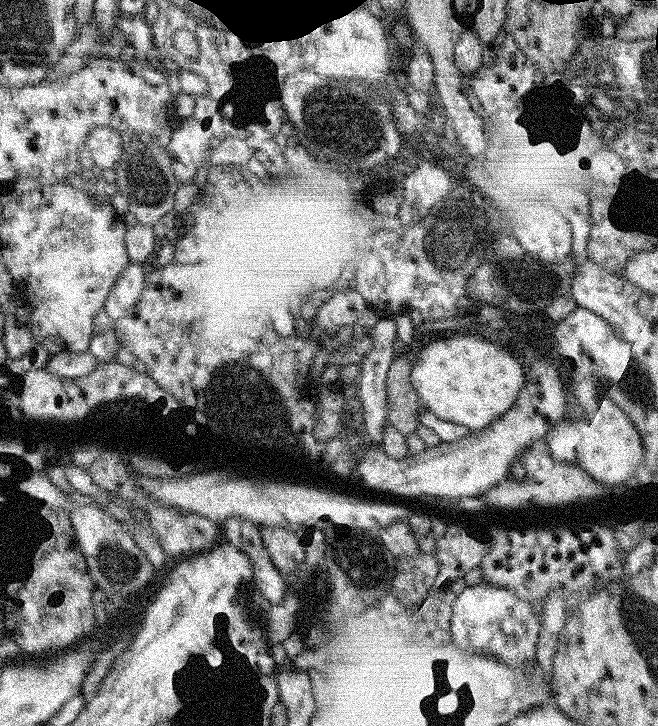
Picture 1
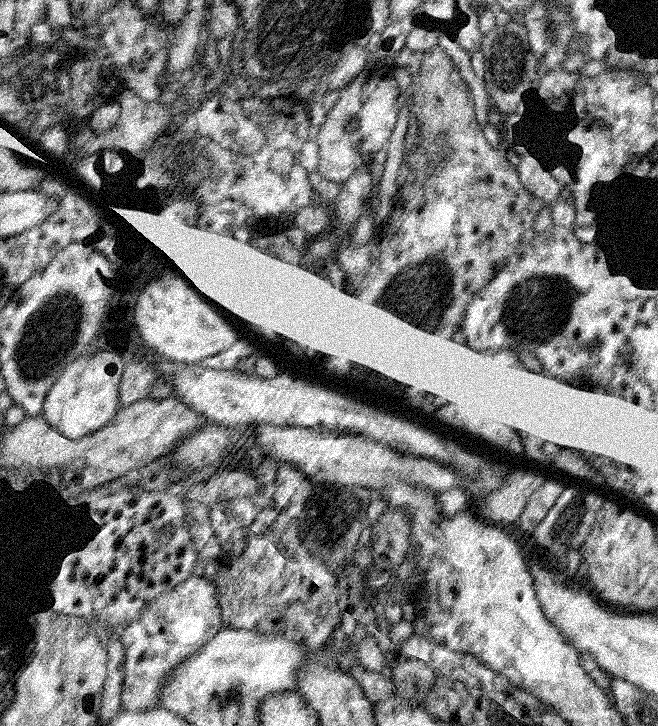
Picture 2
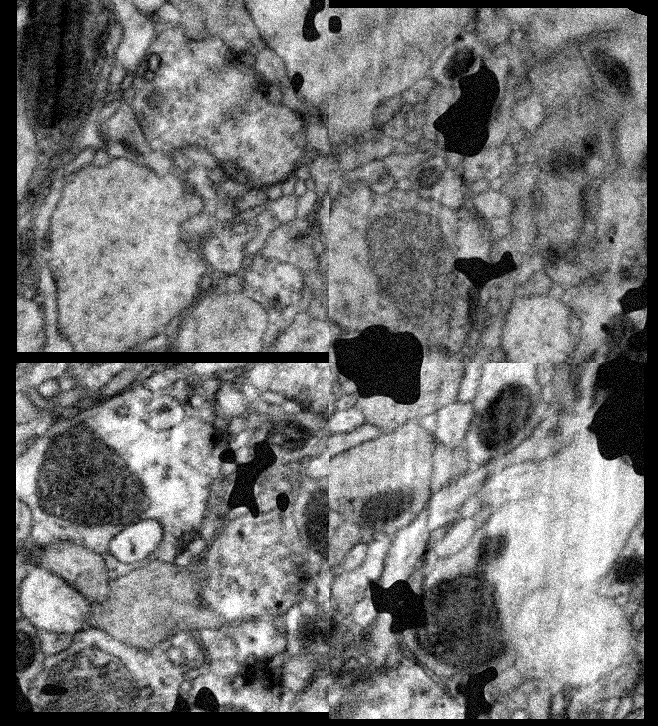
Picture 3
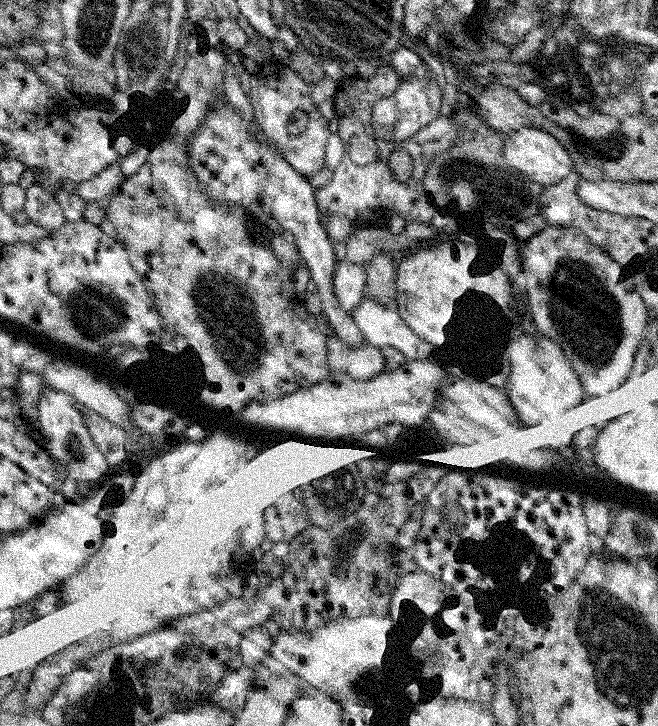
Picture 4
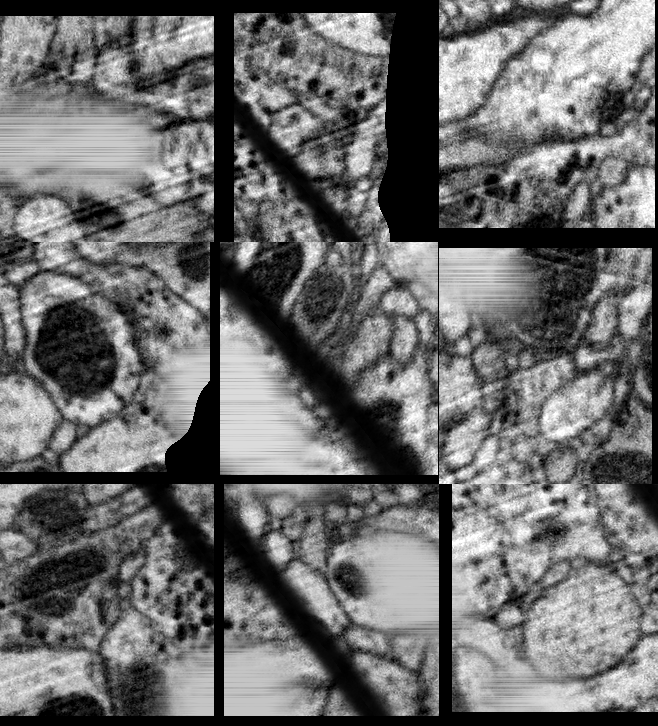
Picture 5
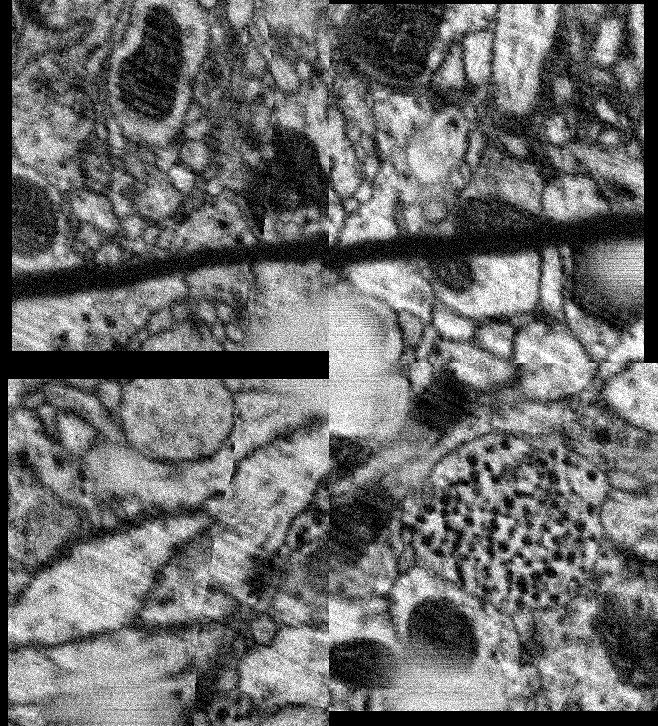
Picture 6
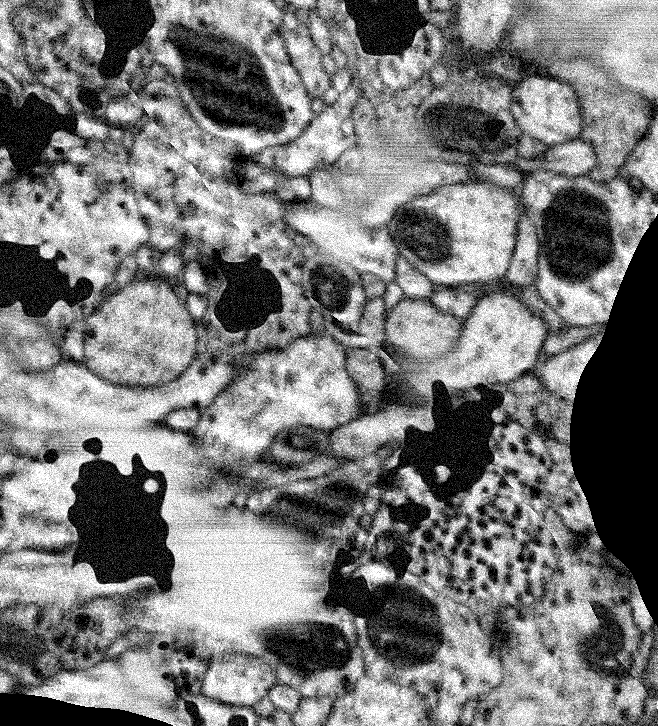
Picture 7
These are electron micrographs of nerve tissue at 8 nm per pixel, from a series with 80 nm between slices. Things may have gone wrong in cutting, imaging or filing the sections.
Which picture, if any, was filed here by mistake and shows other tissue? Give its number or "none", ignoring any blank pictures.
3

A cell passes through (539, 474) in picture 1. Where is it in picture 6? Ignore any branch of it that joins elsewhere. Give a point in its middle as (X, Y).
(499, 338)

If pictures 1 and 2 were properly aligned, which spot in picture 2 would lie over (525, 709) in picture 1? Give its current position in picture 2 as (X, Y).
(143, 704)

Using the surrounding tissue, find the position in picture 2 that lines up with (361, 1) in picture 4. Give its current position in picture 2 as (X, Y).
(286, 18)

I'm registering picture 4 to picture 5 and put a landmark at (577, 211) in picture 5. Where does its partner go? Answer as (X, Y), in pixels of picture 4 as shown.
(222, 680)

